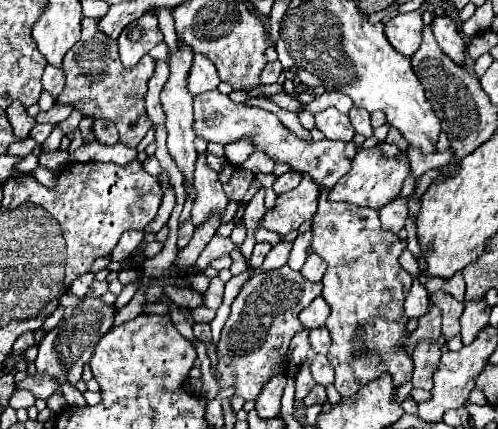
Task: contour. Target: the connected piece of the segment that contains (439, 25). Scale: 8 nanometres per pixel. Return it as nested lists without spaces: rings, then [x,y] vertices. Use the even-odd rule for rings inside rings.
[[[437,16],[431,22],[431,30],[437,38],[437,44],[441,50],[457,64],[465,62],[465,42],[461,38],[461,32],[455,26],[455,20],[449,16]]]

